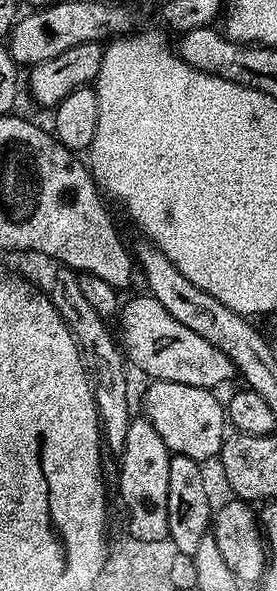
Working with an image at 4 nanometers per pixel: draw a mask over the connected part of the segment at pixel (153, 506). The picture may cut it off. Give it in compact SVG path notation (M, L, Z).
M136 416L128 425L121 460L117 465L119 500L125 510L125 525L130 536L139 540L165 540L169 531L169 463L173 454L165 447L165 439L157 435L153 423Z

